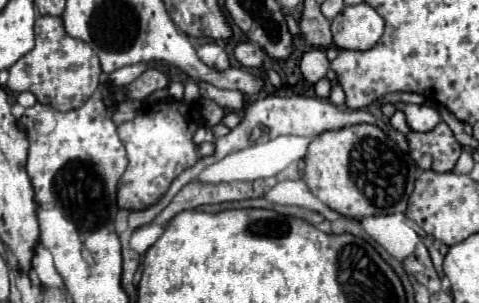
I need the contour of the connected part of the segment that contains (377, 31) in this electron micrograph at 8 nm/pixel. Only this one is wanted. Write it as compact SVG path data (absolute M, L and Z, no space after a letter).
M345 6L331 22L333 44L339 50L369 50L383 34L383 18L369 6Z

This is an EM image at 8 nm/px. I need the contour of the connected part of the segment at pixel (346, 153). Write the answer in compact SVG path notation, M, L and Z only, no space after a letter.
M357 124L335 132L319 134L303 158L303 180L309 190L347 218L365 218L375 214L395 214L407 210L419 168L379 126Z

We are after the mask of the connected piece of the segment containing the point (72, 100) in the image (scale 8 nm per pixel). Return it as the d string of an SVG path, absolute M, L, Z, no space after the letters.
M39 16L35 22L35 48L9 68L7 88L11 92L33 92L37 102L49 104L57 110L75 110L99 84L101 66L93 48L83 40L67 36L61 18Z

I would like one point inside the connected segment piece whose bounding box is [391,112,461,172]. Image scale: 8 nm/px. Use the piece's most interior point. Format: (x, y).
(438, 150)

